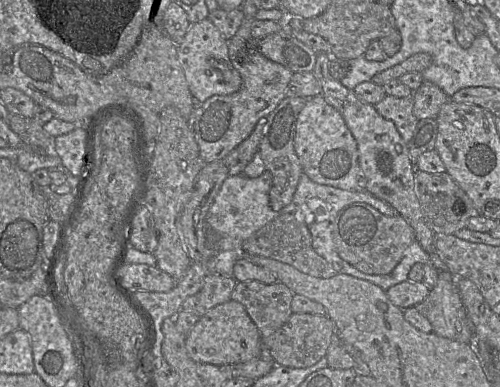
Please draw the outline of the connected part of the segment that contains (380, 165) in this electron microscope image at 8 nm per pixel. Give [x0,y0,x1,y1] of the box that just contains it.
[312,53,446,271]

